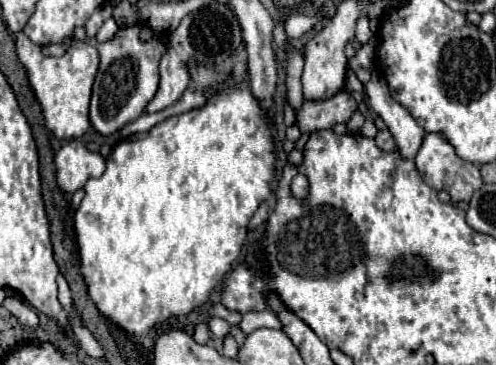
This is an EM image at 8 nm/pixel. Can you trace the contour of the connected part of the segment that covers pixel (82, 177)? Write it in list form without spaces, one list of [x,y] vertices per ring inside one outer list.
[[[79,139],[63,145],[55,155],[57,183],[63,191],[75,193],[83,189],[89,177],[99,177],[105,171],[105,159],[101,153],[89,151]]]

